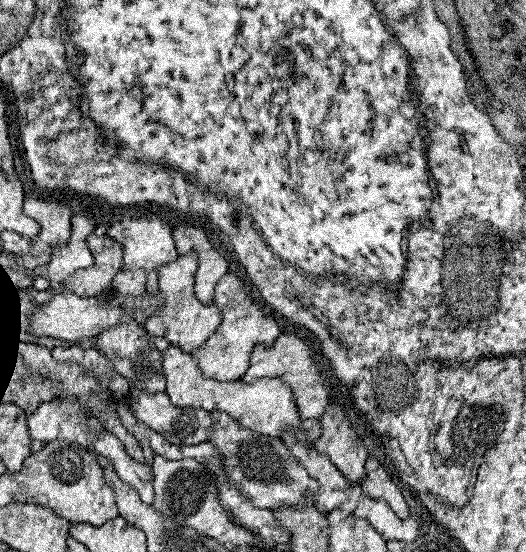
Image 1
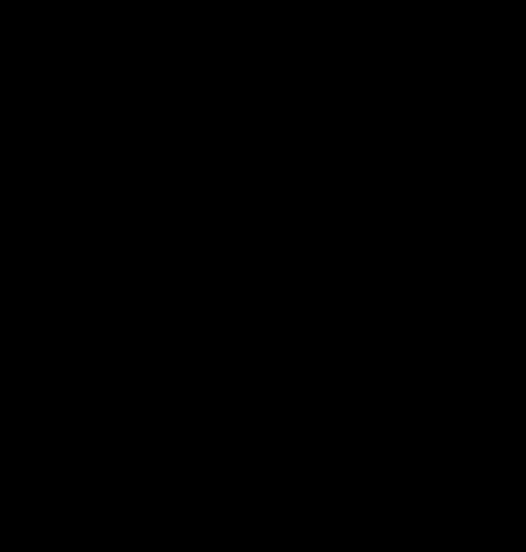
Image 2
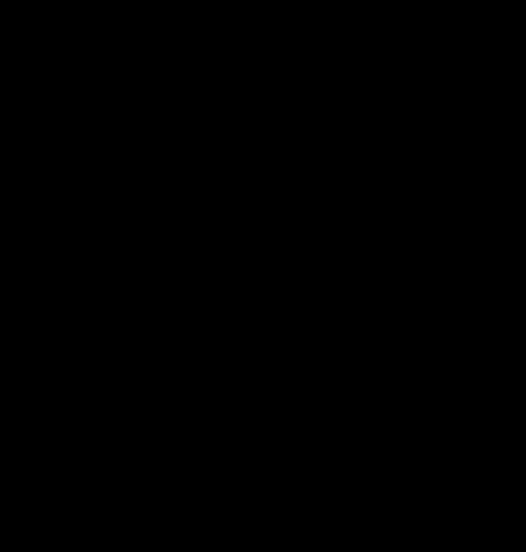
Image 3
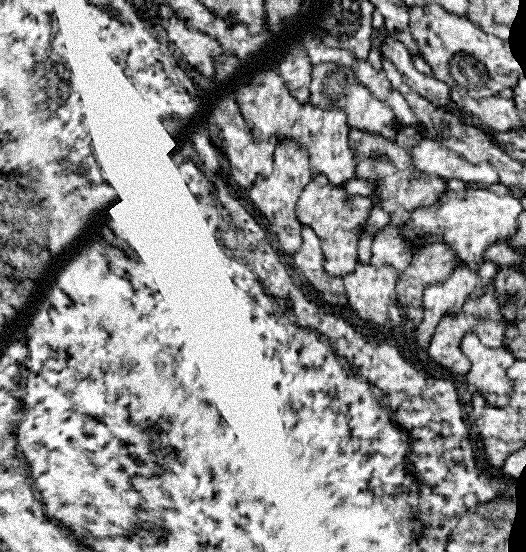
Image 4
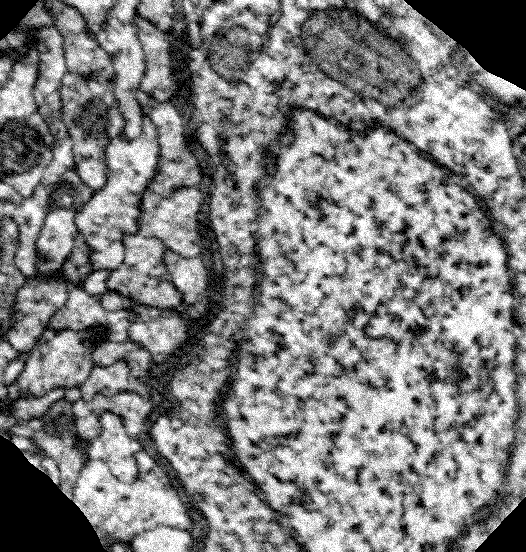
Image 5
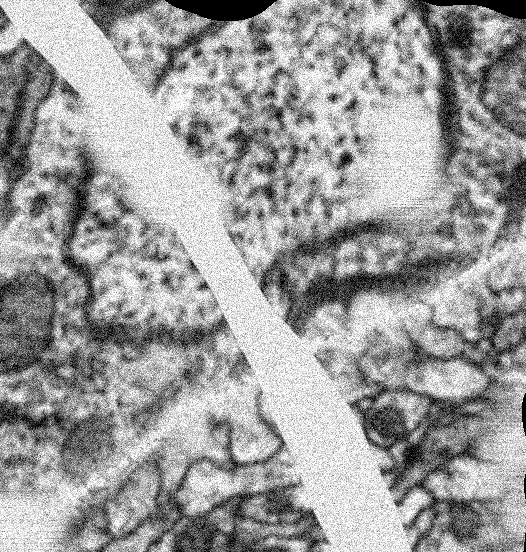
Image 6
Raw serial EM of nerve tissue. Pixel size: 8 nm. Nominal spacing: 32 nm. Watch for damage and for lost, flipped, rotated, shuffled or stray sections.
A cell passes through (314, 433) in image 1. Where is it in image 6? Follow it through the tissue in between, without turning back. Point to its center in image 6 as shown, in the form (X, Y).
(198, 437)

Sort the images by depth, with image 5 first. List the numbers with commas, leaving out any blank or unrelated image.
5, 4, 1, 6

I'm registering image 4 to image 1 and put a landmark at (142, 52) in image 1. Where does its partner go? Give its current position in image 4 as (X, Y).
(330, 491)

